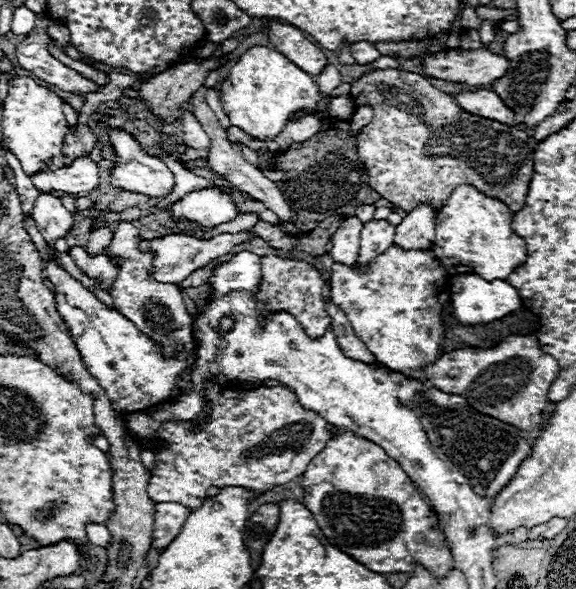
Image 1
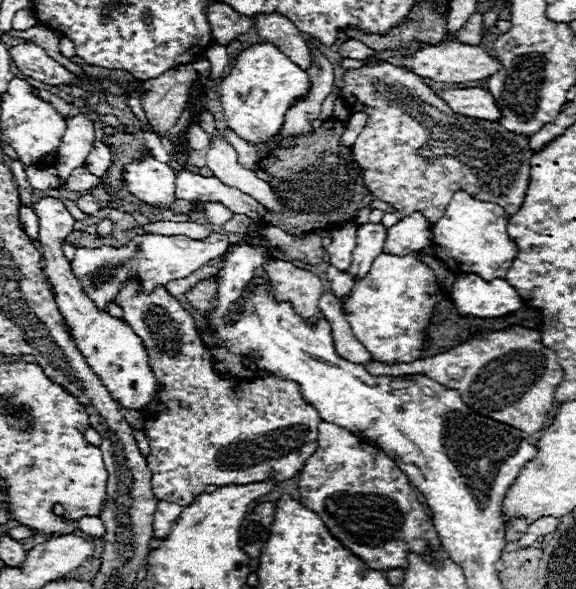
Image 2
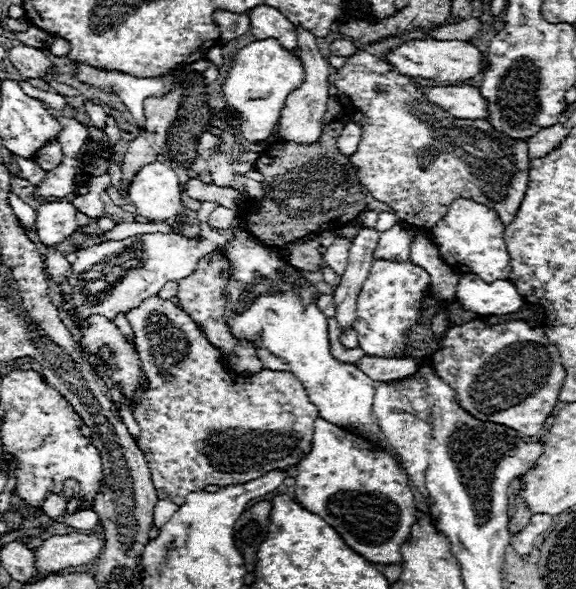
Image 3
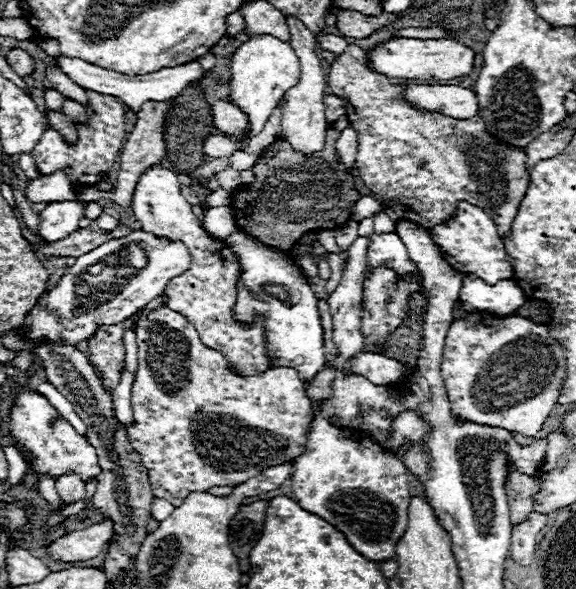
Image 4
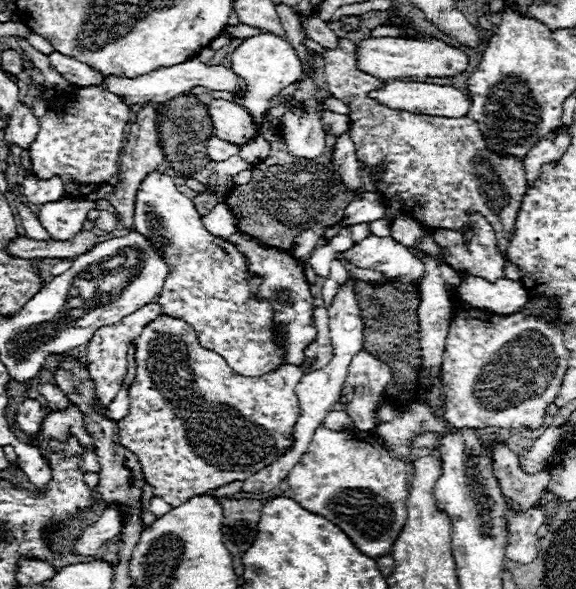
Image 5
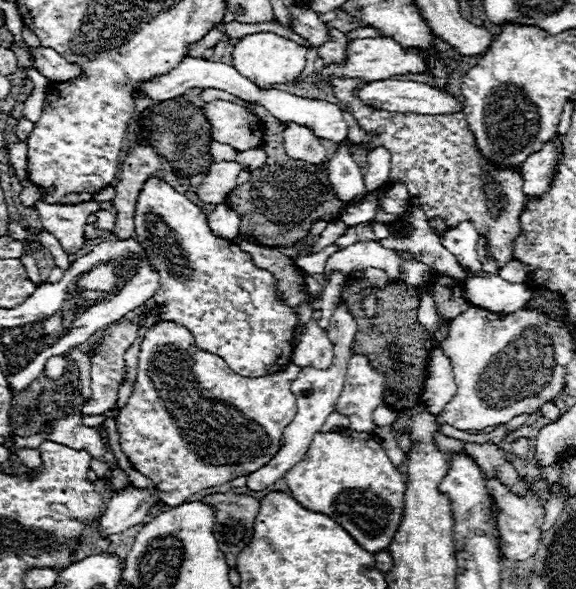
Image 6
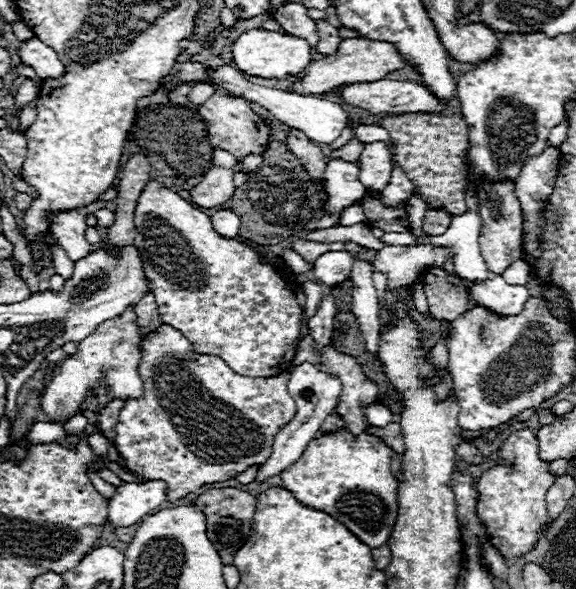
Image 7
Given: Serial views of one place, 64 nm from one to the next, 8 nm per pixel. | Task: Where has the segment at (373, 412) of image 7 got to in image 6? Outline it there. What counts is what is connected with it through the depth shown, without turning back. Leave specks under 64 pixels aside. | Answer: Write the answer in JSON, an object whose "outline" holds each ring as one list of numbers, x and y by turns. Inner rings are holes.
{"outline":[[380,406,380,408,374,410,372,418,374,418,376,426,386,426,386,424,392,424,396,420,396,412,392,408,388,408,388,406]]}

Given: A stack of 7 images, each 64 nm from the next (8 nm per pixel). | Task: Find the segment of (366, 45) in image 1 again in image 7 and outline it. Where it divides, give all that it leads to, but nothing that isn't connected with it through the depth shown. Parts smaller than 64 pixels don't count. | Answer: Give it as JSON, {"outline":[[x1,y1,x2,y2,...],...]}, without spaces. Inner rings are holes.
{"outline":[[290,2,284,8,280,8,276,14,272,14,272,18,290,34,304,38,312,50,316,48,320,36,316,30,316,22,308,16,308,8,300,2]]}

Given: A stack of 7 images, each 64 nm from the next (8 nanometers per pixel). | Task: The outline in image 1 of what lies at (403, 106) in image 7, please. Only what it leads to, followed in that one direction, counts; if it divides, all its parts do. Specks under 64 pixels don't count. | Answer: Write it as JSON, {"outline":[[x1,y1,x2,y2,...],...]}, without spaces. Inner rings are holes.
{"outline":[[478,90,478,92,462,92,454,94,460,108,466,112,474,112,476,116,484,116,490,120,500,120,504,124,514,124,514,112,504,104,504,100,492,90]]}

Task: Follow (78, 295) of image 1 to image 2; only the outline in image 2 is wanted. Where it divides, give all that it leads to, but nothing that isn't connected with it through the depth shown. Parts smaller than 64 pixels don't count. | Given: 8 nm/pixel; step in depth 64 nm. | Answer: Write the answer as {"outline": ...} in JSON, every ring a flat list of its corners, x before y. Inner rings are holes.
{"outline":[[40,198,34,202,34,212,38,216,40,224,40,244,42,244,42,258,44,258,44,274,48,278,48,284,54,290,56,304,60,308,60,314,64,316,70,334,84,354,84,360,92,368,92,372,102,380,102,384,108,388,110,396,118,400,128,410,142,410,156,392,160,392,158,380,148,364,148,352,142,344,142,338,130,328,126,320,114,318,108,312,102,312,96,308,96,304,86,296,82,284,72,274,71,264,66,260,60,246,68,238,68,234,74,230,74,218,58,198]]}

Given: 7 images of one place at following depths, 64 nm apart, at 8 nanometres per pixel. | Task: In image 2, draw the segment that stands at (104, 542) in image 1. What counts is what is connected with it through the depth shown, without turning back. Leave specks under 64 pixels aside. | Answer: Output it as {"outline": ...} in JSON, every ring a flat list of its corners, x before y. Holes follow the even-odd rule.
{"outline":[[86,516,86,520,82,520,78,526,80,526,80,530,86,532,90,538,104,538,104,526,102,526,102,520,98,520,98,518]]}

